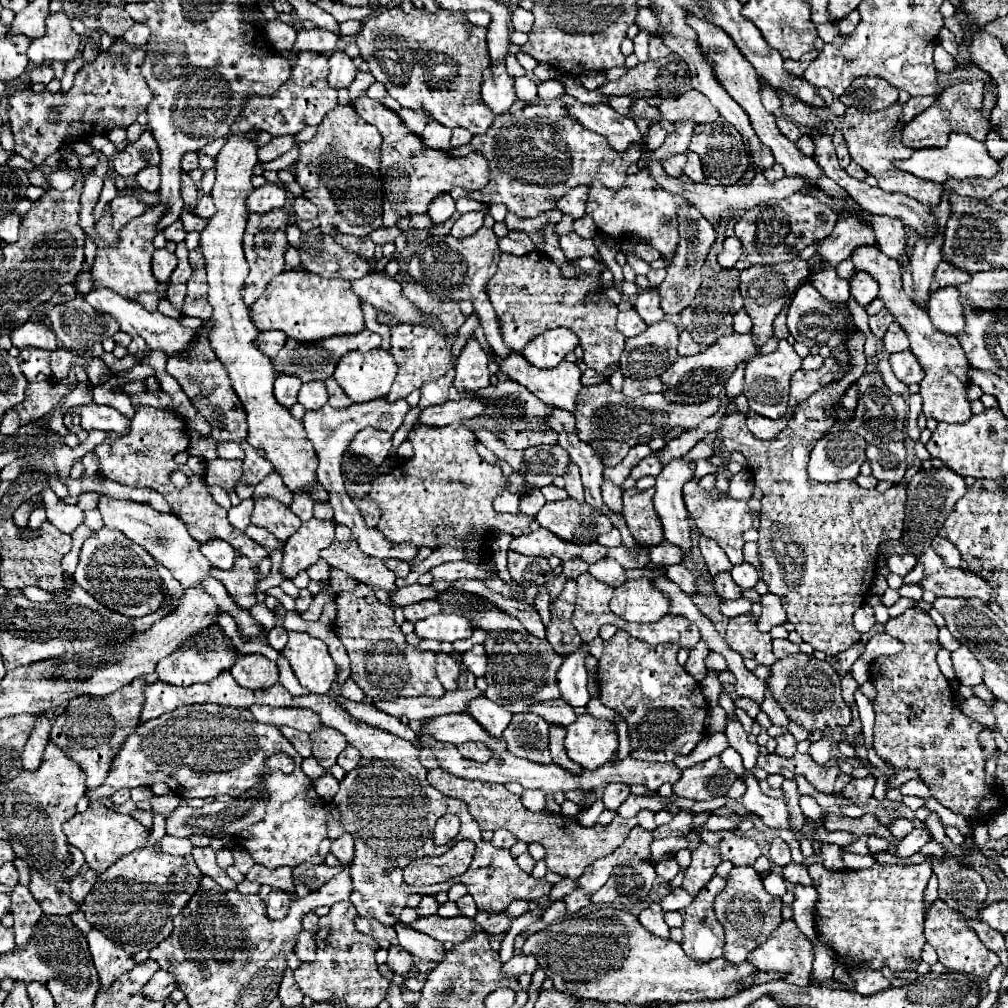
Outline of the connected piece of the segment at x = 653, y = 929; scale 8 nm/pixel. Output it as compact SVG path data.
M652 903L648 909L644 909L644 911L638 915L638 921L640 921L642 927L648 929L652 935L670 939L670 927L666 925L664 915L662 915L662 907L660 907L658 903Z

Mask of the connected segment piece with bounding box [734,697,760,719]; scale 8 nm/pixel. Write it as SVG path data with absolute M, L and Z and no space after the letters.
M746 697L736 699L736 701L734 701L734 705L736 705L736 707L740 707L740 709L744 709L752 719L756 719L756 715L760 713L760 707L758 707L752 699L746 699Z

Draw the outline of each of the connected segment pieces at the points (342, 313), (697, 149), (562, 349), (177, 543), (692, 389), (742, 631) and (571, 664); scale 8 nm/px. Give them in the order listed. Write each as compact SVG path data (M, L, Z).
M284 271L276 275L250 307L250 319L258 331L284 331L298 341L318 341L332 335L350 335L364 329L358 295L346 279L324 279L308 271Z
M720 117L712 123L700 123L694 127L688 151L694 151L702 159L706 181L710 185L736 185L748 169L748 155L744 149L744 141L740 139L740 133L730 123L724 123L724 119Z
M550 329L542 335L538 335L536 339L532 339L526 349L522 351L522 355L540 369L552 369L556 367L560 361L564 361L564 357L568 353L572 353L578 347L580 339L574 331L570 329Z
M100 495L98 511L102 513L102 521L104 521L106 527L118 529L130 541L142 545L156 561L160 561L164 567L168 567L172 571L174 579L178 579L184 589L194 587L194 585L202 585L218 601L218 605L228 615L234 617L234 621L238 623L238 629L242 631L242 635L250 635L250 637L258 639L260 643L266 643L266 635L260 637L260 633L264 629L254 621L254 617L248 611L236 607L234 599L226 593L224 585L218 579L212 577L212 565L200 553L200 545L190 537L190 533L186 531L186 525L184 525L182 519L172 517L168 513L158 513L150 505L144 505L144 503L134 503L134 501L128 501L128 499L114 499L114 497L108 497L108 495Z
M752 333L724 335L714 345L700 351L698 355L678 357L678 361L672 367L668 367L668 371L660 377L668 385L668 391L664 391L664 397L670 399L672 403L702 403L704 399L712 399L720 395L728 377L736 371L738 363L748 361L756 353L760 353L760 347L754 345Z
M750 615L730 619L726 625L726 641L736 653L754 659L760 665L772 665L776 661L772 653L772 637L768 633L760 633Z
M580 645L576 653L564 657L564 663L556 677L556 683L560 687L560 697L572 707L584 707L590 701L586 689L586 667L584 667L586 655L588 655L586 645Z

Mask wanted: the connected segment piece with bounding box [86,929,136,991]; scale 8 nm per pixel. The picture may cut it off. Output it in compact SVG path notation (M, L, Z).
M90 929L86 939L90 945L94 967L98 971L100 991L106 991L114 979L128 973L136 965L132 955L128 955L124 949L106 939L98 929Z

